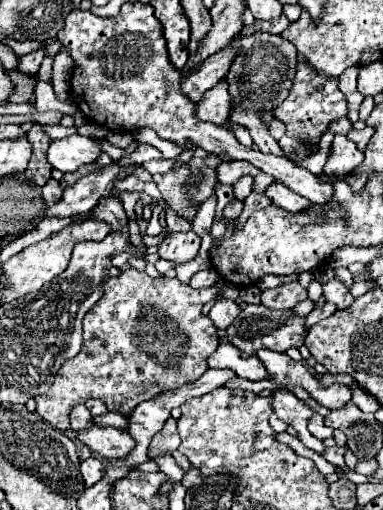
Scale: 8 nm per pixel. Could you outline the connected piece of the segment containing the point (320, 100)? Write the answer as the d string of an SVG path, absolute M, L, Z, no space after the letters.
M298 63L294 85L290 89L288 99L282 105L278 105L272 113L276 119L280 119L286 125L286 135L310 143L310 155L314 155L318 151L318 141L322 133L328 129L330 121L346 117L348 107L346 107L346 97L338 89L338 81L334 77L326 77L316 69L312 69L310 65Z

